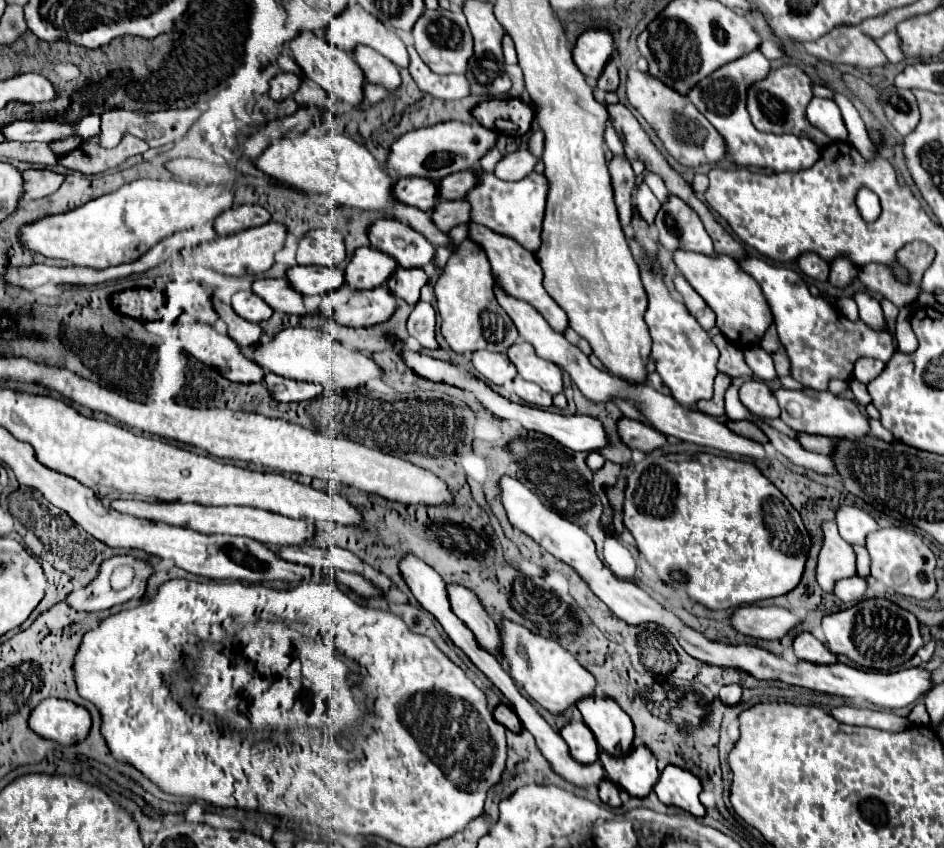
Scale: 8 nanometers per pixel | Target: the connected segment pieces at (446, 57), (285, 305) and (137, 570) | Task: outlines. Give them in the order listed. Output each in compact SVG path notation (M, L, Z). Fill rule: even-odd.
M424 10L412 28L414 46L424 64L436 74L464 74L472 56L472 34L462 10Z
M268 278L268 280L256 280L252 284L252 290L274 310L286 312L286 314L298 314L308 316L314 312L308 312L304 308L304 296L294 290L286 278Z
M114 556L102 564L96 580L92 580L86 588L82 588L78 592L72 592L66 598L66 602L74 610L86 610L86 612L106 610L106 608L112 608L126 600L140 598L144 594L144 584L150 574L152 574L152 568L144 560L136 560L132 556ZM118 566L130 566L134 570L132 584L122 590L114 590L110 586L110 576Z

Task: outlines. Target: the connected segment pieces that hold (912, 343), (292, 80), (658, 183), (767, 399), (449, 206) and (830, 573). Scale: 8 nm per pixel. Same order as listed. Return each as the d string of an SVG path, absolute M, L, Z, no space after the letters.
M906 307L899 309L899 314L896 321L896 330L894 330L894 336L896 336L896 344L898 344L898 350L900 352L914 352L918 348L918 340L910 328L911 315Z
M282 72L270 80L270 92L268 94L272 100L280 102L280 100L290 98L300 88L300 84L302 84L302 80L296 74Z
M648 174L644 182L650 186L650 190L654 192L654 196L656 196L660 202L666 202L666 198L670 196L670 192L666 190L666 184L662 182L662 178L658 178L658 174Z
M748 380L740 386L740 400L744 406L760 418L778 418L780 408L772 390L762 380Z
M440 200L432 218L442 232L450 232L454 226L470 222L470 204L466 200Z
M822 522L822 538L816 580L824 592L832 592L836 580L856 574L856 554L852 546L840 538L836 522Z

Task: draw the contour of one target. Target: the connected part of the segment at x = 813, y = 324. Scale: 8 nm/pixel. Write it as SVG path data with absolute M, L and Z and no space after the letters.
M756 256L742 258L738 266L762 286L774 314L780 342L784 344L792 362L792 378L802 382L806 388L828 390L830 378L852 378L854 362L860 356L888 362L890 356L896 352L894 336L890 332L874 332L862 320L848 320L844 314L840 314L840 310L824 302L820 296L812 296L806 282L794 270L772 266Z

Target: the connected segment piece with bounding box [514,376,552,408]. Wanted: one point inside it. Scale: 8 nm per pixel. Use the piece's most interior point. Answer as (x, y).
(530, 393)

